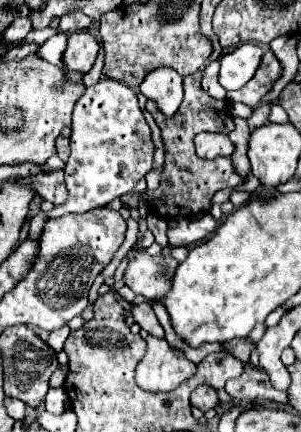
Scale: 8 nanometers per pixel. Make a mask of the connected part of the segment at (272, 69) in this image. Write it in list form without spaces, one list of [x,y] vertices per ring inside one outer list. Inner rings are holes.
[[[265,48],[263,60],[255,72],[255,76],[237,92],[227,92],[227,98],[231,102],[243,102],[247,106],[257,106],[267,92],[271,92],[273,84],[281,78],[283,66],[277,60],[277,56],[271,52],[271,48]]]

